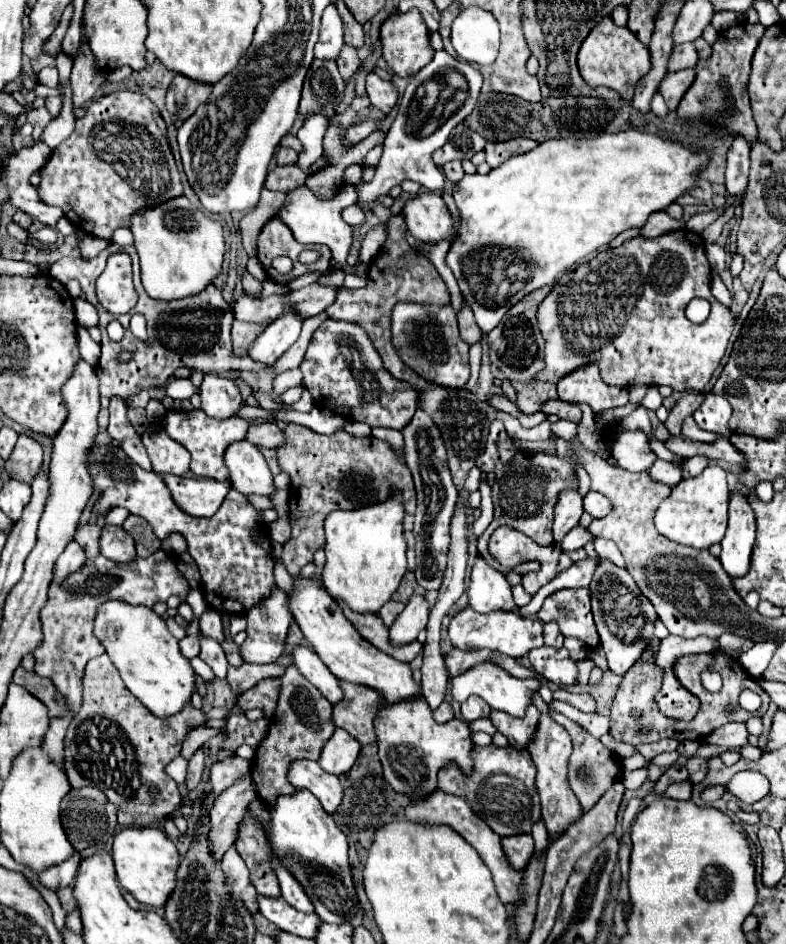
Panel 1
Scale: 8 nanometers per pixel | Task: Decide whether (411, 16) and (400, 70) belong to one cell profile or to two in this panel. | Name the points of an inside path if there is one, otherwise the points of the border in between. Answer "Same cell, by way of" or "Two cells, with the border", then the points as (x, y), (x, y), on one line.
Same cell, by way of (403, 67)

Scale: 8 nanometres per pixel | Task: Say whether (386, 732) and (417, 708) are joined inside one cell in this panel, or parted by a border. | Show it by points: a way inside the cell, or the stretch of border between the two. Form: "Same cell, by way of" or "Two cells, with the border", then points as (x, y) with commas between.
Same cell, by way of (403, 726), (412, 719)

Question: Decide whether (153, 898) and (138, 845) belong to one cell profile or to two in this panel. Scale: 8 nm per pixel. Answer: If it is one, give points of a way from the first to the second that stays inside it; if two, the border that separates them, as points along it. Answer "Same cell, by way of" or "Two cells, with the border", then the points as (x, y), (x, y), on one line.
Same cell, by way of (139, 872)

